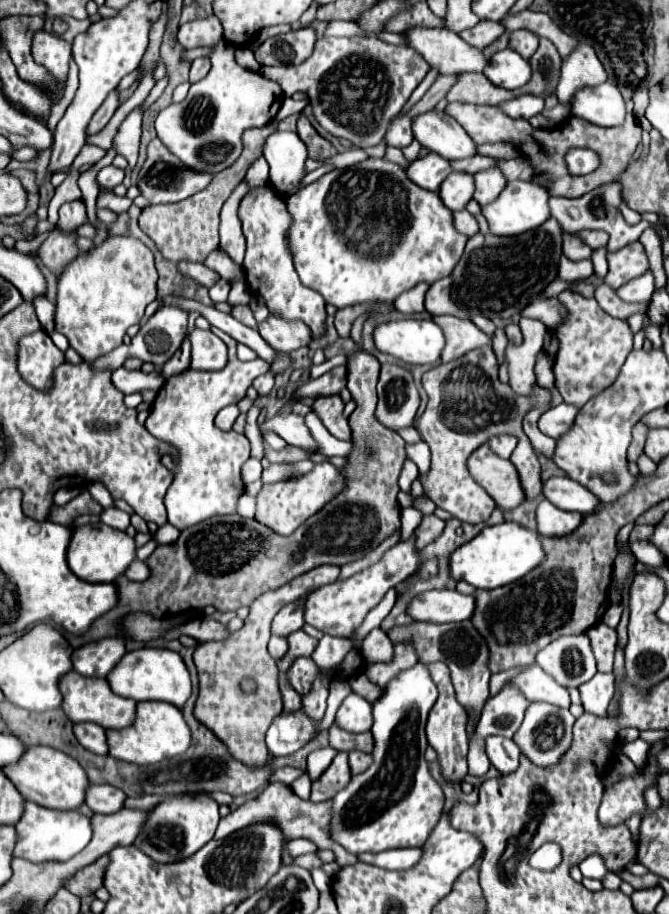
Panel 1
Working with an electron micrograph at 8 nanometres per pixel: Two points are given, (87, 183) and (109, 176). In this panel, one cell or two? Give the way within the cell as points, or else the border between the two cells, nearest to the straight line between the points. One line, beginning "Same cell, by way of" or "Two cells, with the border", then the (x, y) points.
Two cells, with the border (100, 185), (97, 181), (97, 174), (99, 173), (99, 170), (101, 170), (101, 168), (105, 168), (105, 166), (112, 165)

